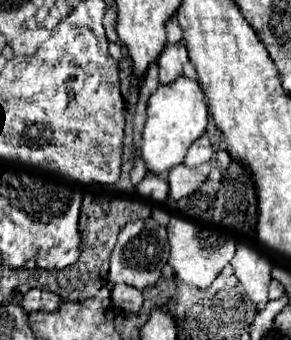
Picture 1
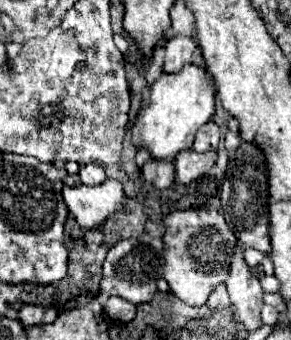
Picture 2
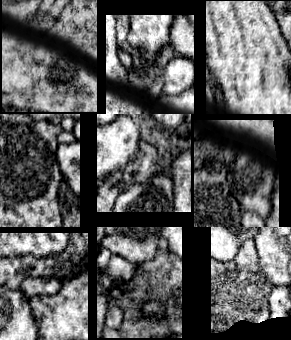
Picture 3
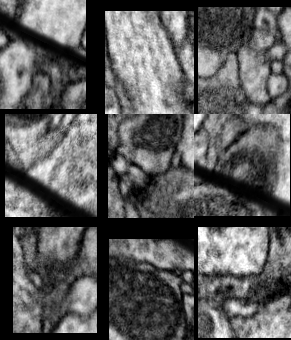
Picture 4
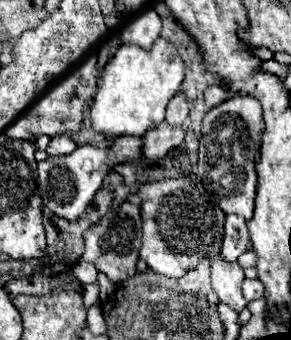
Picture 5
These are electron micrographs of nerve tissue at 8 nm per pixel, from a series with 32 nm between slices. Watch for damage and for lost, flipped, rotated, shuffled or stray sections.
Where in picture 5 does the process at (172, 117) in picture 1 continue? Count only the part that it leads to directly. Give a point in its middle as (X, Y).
(138, 82)

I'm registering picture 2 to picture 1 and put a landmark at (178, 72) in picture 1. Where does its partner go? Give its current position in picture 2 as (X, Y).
(184, 59)

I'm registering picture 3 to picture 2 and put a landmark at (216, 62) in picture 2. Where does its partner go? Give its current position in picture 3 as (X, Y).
(220, 68)

